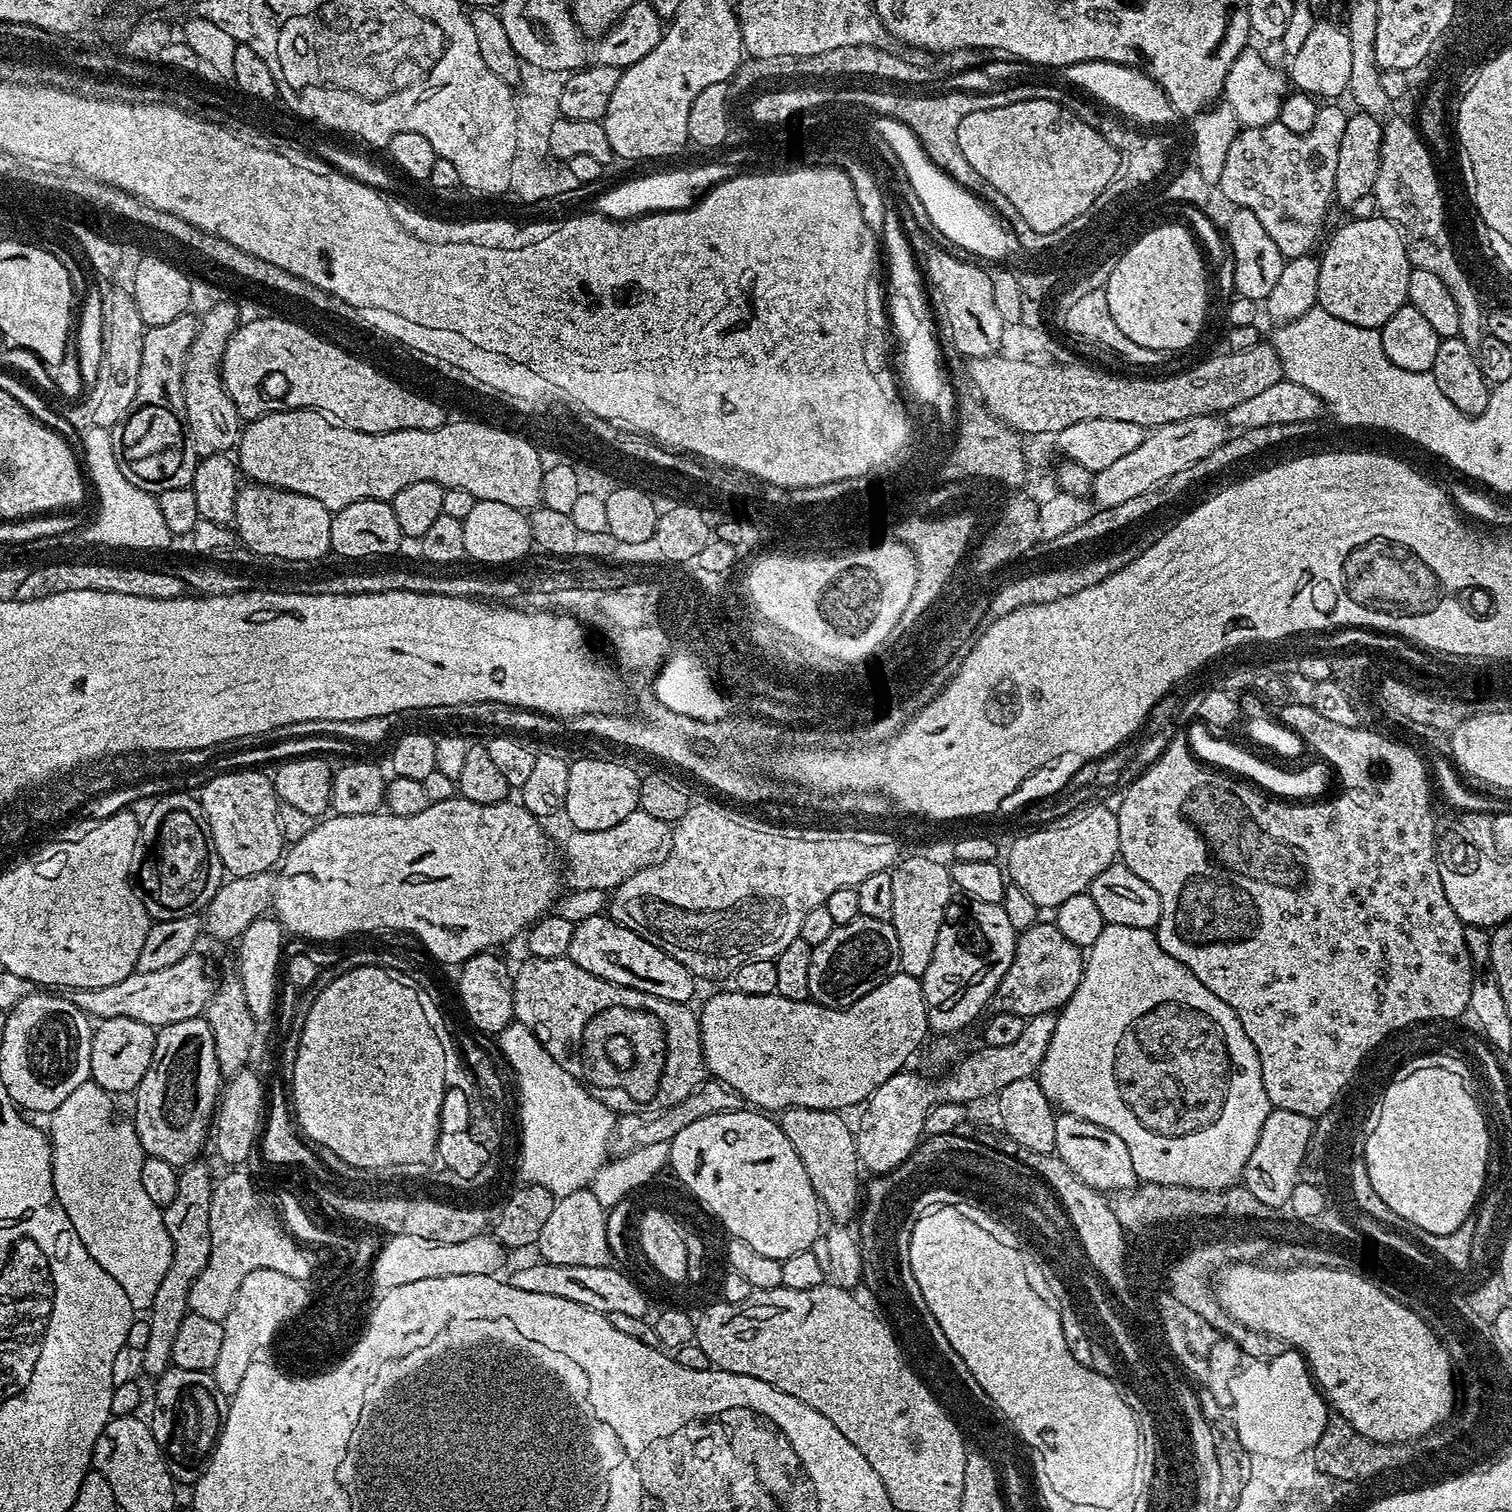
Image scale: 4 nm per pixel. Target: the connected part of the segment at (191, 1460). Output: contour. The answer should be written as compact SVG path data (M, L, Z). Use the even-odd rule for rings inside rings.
M169 1367L168 1371L159 1376L155 1384L156 1397L152 1400L152 1416L150 1415L152 1433L162 1450L168 1473L172 1475L173 1481L180 1483L181 1480L188 1486L195 1485L203 1474L204 1467L208 1465L208 1457L216 1446L220 1431L224 1429L224 1415L228 1413L229 1397L224 1396L222 1390L218 1390L211 1372Z

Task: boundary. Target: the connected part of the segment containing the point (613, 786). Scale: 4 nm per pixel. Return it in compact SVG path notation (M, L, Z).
M584 756L581 760L572 760L568 765L570 779L566 785L566 802L563 815L568 816L571 827L578 832L590 830L610 830L610 826L618 826L622 818L640 807L641 773L636 773L628 764L619 764L616 760L599 760L596 756Z

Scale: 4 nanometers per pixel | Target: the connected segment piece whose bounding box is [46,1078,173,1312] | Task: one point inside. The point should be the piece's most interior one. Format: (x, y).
(97, 1158)

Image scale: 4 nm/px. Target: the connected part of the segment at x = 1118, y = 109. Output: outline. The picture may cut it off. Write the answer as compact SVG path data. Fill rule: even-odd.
M1087 60L1086 62L1068 64L1061 69L1065 83L1072 83L1084 88L1095 101L1100 100L1115 113L1125 119L1132 119L1142 124L1170 124L1178 114L1174 111L1172 103L1160 86L1148 73L1133 65L1126 65L1105 60Z

